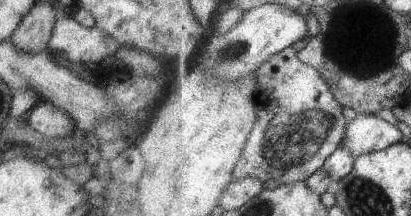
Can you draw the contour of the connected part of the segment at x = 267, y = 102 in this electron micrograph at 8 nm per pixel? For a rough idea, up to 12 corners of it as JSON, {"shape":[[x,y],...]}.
{"shape":[[288,48],[258,72],[256,122],[235,171],[308,181],[350,120]]}

